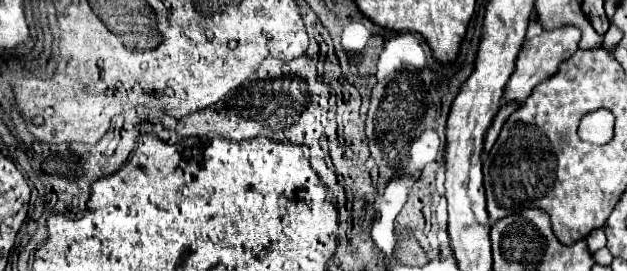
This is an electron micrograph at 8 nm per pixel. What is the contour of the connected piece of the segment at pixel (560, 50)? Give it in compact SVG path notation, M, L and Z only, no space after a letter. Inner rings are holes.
M557 28L557 30L551 30L551 32L543 32L539 36L535 36L533 40L527 40L519 52L519 58L517 58L517 64L515 64L515 72L513 76L509 78L509 84L505 86L505 96L503 96L503 104L509 104L509 102L525 102L531 94L531 90L543 82L545 78L553 76L557 72L557 66L559 62L567 60L569 56L573 56L573 52L577 50L577 42L581 38L581 32L577 28Z

